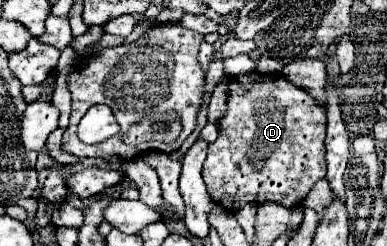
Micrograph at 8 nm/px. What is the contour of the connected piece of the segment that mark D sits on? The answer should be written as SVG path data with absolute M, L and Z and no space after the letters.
M245 73L245 75L237 75L231 79L227 113L219 121L219 137L215 143L209 143L209 153L203 163L203 181L207 185L207 193L211 195L211 199L215 203L219 203L223 209L229 209L229 211L239 211L241 205L245 205L245 203L267 203L267 201L281 203L283 207L293 207L305 199L307 191L315 185L315 181L325 177L325 167L327 167L327 163L325 163L325 111L321 105L317 105L317 101L313 101L313 97L309 97L309 93L305 93L305 89L297 89L297 85L293 85L289 79L285 79L281 75Z

